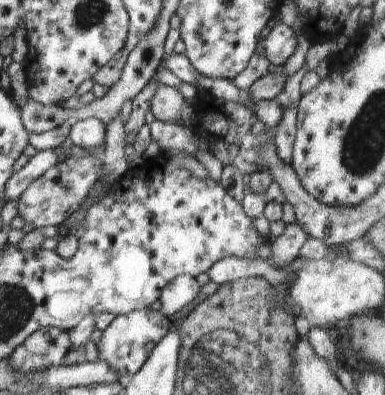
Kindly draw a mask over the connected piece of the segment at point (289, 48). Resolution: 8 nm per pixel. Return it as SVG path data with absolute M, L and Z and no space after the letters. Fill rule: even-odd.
M278 21L265 36L264 55L266 55L270 64L272 63L281 69L294 54L297 44L294 31Z

